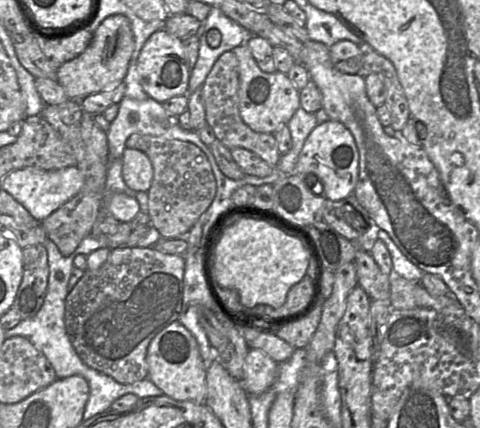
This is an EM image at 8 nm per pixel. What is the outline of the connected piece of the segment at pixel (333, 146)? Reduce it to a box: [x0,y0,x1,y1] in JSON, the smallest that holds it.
[293,120,359,200]

